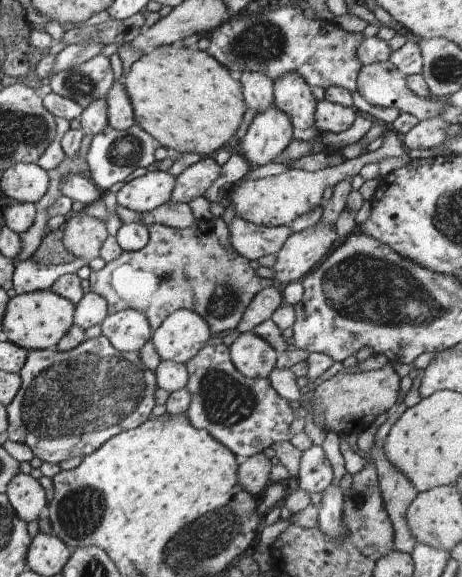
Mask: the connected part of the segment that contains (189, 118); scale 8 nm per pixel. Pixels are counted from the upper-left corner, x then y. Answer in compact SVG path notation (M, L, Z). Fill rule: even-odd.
M180 43L161 46L145 53L130 67L123 79L134 109L135 124L161 146L173 148L178 154L213 156L216 151L229 145L248 108L242 94L242 83L237 75L221 65L207 51L192 51L183 48Z

